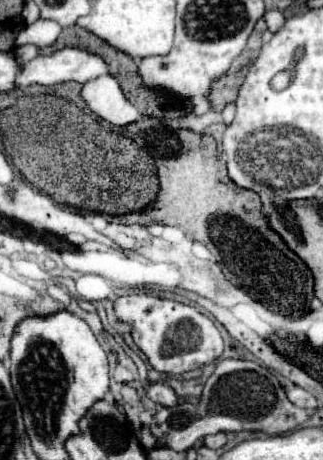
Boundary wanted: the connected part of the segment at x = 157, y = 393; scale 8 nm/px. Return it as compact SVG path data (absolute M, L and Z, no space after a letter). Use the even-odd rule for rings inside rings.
M156 382L156 384L150 384L148 388L148 398L156 404L162 404L162 406L176 406L178 404L178 394L174 392L174 388L170 388L168 384L164 382Z

